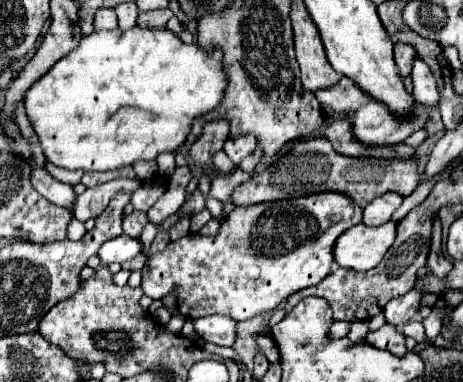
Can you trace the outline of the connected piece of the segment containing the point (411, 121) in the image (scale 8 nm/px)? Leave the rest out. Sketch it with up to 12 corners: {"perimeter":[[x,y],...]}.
{"perimeter":[[379,102],[353,112],[351,130],[365,146],[393,146],[423,128],[429,108],[407,120]]}

